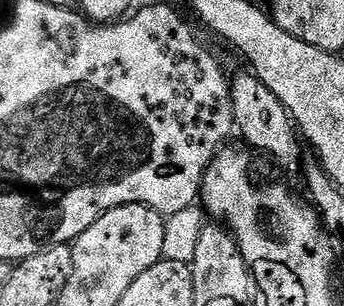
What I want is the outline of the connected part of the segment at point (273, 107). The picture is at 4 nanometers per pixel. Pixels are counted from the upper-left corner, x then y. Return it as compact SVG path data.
M250 72L239 74L236 78L234 75L230 83L237 134L248 142L246 145L252 151L260 150L261 153L268 154L269 157L275 158L277 165L284 166L287 170L293 169L295 165L296 169L304 157L302 156L304 147L285 104L281 104L281 100L277 100L277 96L273 96L273 92L269 92L269 88L265 88L265 84L261 84L261 80Z

